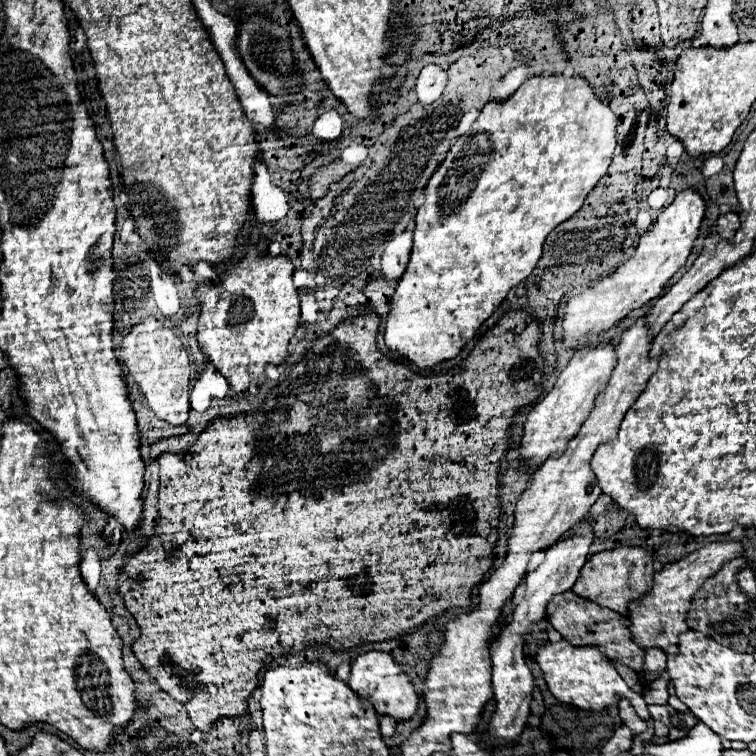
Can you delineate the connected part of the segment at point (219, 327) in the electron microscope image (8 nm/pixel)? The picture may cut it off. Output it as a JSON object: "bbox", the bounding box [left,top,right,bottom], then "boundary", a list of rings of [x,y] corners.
{"bbox":[196,242,300,394],"boundary":[[[250,242],[246,256],[220,276],[220,282],[212,286],[200,286],[196,298],[200,300],[202,312],[198,322],[198,346],[202,354],[214,364],[214,368],[226,378],[230,388],[240,394],[250,386],[260,386],[266,382],[266,364],[282,364],[288,358],[288,344],[300,326],[300,296],[292,284],[294,266],[288,256],[268,256],[258,244]]]}

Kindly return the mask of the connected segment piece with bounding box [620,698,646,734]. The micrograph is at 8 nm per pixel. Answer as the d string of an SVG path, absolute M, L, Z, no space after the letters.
M622 698L622 702L620 702L620 718L622 718L622 722L624 722L630 730L634 730L636 734L640 734L640 732L646 730L646 722L636 714L636 710L632 708L632 704L626 702L624 698Z

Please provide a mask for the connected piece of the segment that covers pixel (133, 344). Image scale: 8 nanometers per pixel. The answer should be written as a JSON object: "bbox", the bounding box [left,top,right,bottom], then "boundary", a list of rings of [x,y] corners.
{"bbox":[118,318,190,426],"boundary":[[[146,318],[142,324],[134,326],[128,336],[122,340],[122,348],[118,354],[124,360],[128,376],[142,388],[150,408],[156,412],[160,420],[170,422],[172,426],[180,426],[188,420],[190,412],[190,360],[180,342],[180,338],[156,318]]]}

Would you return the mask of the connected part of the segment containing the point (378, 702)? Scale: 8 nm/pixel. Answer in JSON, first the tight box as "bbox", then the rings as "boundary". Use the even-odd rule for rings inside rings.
{"bbox":[348,652,418,722],"boundary":[[[366,652],[358,656],[352,662],[352,676],[348,686],[360,698],[368,698],[368,702],[380,716],[390,716],[396,722],[410,720],[418,708],[418,696],[414,692],[412,680],[404,672],[400,672],[400,664],[396,664],[394,658],[386,652]]]}

